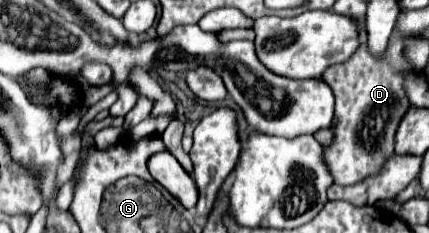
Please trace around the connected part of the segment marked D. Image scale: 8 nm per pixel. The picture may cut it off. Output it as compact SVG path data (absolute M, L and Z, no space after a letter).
M359 21L359 27L361 49L355 53L355 57L345 65L333 65L333 69L327 69L321 75L321 79L325 79L335 93L335 117L331 125L335 137L329 145L323 145L323 161L337 185L353 185L365 179L365 175L373 175L377 169L381 169L385 157L393 153L393 131L397 131L397 121L401 121L401 113L405 111L405 105L409 105L405 91L401 91L401 77L397 77L397 69L411 69L411 65L401 57L401 39L393 35L385 61L373 61L367 51L363 21Z

